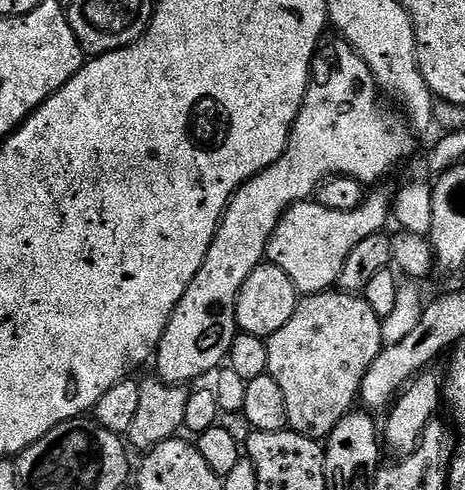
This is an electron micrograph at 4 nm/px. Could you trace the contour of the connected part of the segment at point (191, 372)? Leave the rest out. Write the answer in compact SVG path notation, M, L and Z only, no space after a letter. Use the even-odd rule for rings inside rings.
M324 41L315 51L315 58L311 61L311 83L307 86L305 100L291 129L285 152L272 166L253 176L232 196L213 236L213 244L205 256L205 264L201 264L197 276L193 276L193 284L185 288L185 296L181 296L161 336L159 349L153 355L153 366L159 369L156 370L158 377L168 384L191 384L194 378L207 373L210 375L227 362L227 353L237 333L237 296L245 280L249 280L249 276L266 259L269 240L289 207L296 202L308 201L322 182L336 176L355 178L364 184L379 182L415 150L416 131L394 105L381 97L381 91L375 85L375 78L365 60L361 60L361 56L347 42L334 41Z

